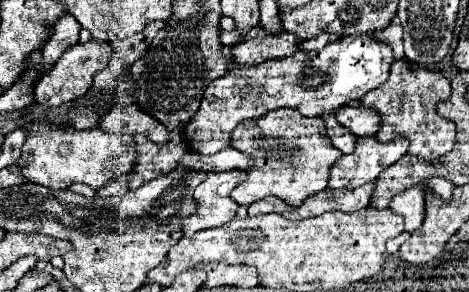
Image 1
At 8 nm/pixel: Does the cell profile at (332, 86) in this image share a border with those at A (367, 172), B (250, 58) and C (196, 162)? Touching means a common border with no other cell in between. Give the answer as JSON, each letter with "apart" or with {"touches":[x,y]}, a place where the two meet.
{"A":"apart","B":{"touches":[266,60]},"C":{"touches":[213,153]}}

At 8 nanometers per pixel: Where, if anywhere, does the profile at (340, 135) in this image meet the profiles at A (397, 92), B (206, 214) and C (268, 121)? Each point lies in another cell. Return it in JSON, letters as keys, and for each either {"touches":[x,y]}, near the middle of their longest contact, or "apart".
{"A":"apart","B":"apart","C":{"touches":[328,137]}}

